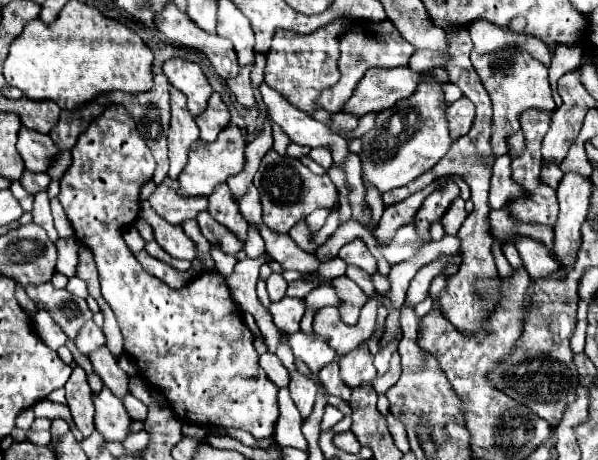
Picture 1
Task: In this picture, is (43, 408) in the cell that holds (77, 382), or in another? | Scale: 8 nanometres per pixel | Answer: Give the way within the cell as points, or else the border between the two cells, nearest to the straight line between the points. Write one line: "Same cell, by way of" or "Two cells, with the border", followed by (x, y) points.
Two cells, with the border (66, 404), (70, 409), (75, 425), (82, 432), (84, 438)

